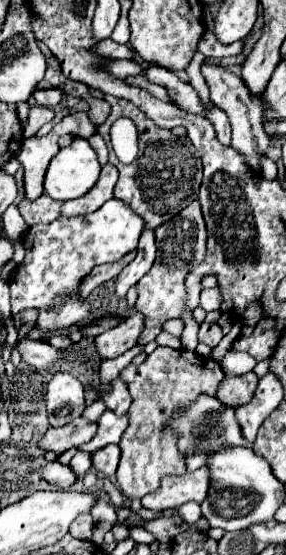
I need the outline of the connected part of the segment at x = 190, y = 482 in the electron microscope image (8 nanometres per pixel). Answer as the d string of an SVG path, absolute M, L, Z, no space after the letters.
M201 467L193 473L183 473L183 475L167 475L161 479L159 489L153 493L147 493L141 499L141 505L145 509L155 509L155 511L165 511L177 505L183 505L187 501L201 503L207 495L209 487L209 469Z

